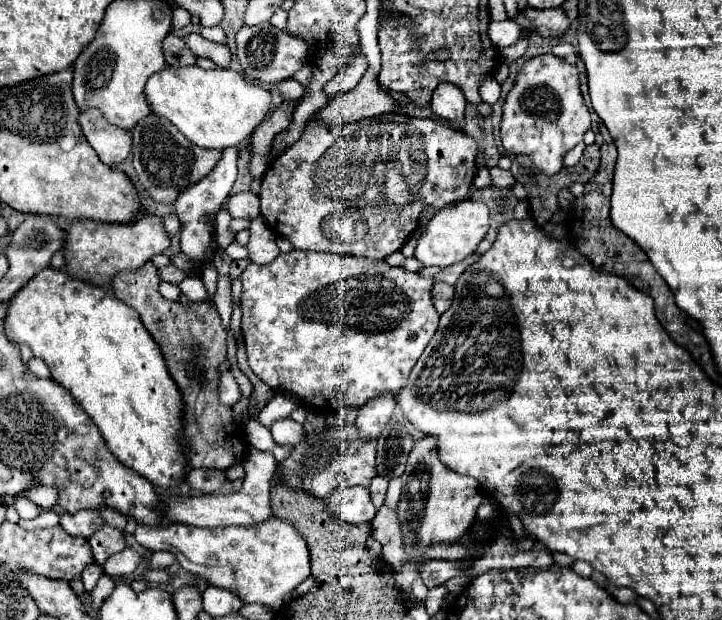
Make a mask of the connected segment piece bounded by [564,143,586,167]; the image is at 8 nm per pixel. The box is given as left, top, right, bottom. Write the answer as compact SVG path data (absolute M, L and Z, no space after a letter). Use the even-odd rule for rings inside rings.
M578 143L574 149L570 149L566 155L564 155L564 167L574 167L578 163L578 159L582 157L584 153L584 143Z

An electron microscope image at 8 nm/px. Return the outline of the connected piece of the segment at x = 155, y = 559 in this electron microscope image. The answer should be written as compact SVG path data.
M164 551L152 553L152 559L150 559L150 563L148 563L148 569L168 569L174 561L176 561L176 559L174 559L172 553L164 553Z

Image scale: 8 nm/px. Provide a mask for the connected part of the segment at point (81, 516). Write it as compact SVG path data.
M82 509L78 513L62 513L60 515L60 525L70 535L78 535L78 537L86 537L88 539L104 525L104 519L94 509Z

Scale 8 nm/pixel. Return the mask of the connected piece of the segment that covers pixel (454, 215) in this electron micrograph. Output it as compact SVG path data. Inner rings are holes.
M468 199L448 205L430 219L426 231L418 237L416 259L422 261L424 265L436 265L436 267L448 267L460 263L472 253L476 253L480 241L488 233L488 227L490 227L490 219L488 219L488 207L484 203Z

